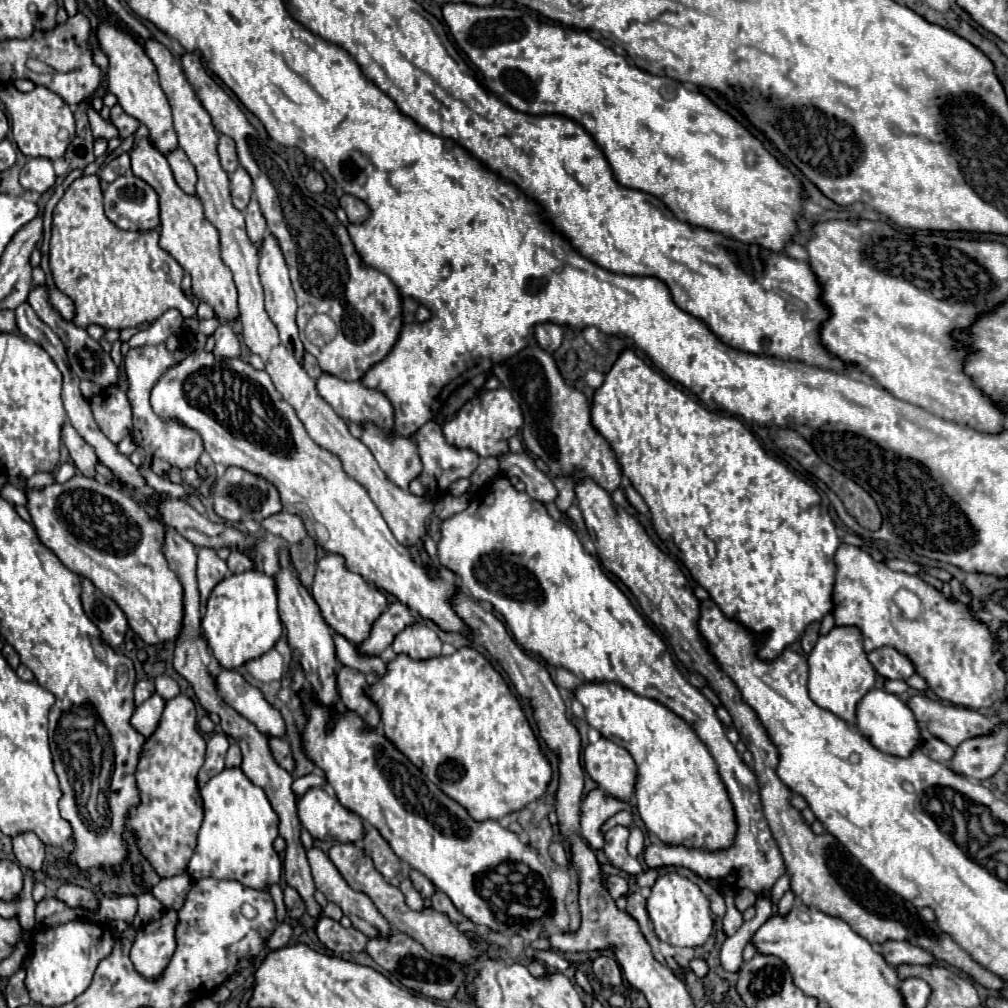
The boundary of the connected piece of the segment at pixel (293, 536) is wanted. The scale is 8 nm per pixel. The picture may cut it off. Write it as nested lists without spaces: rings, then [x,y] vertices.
[[[280,511],[272,517],[268,517],[266,521],[262,521],[262,527],[274,535],[280,535],[282,539],[286,539],[290,545],[300,543],[306,537],[306,529],[304,523],[298,515],[290,515],[286,511]]]

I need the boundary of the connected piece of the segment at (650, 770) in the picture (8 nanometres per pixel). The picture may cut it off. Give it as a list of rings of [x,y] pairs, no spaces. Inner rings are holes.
[[[586,683],[586,685],[580,685],[574,691],[574,695],[582,703],[586,721],[590,723],[590,727],[598,729],[606,739],[622,741],[620,745],[636,761],[638,813],[652,835],[656,835],[664,845],[682,845],[682,847],[692,847],[702,851],[722,851],[734,843],[736,817],[734,817],[734,807],[730,803],[728,791],[718,775],[716,763],[708,747],[698,739],[694,729],[684,719],[674,715],[662,703],[648,697],[640,697],[618,683]]]

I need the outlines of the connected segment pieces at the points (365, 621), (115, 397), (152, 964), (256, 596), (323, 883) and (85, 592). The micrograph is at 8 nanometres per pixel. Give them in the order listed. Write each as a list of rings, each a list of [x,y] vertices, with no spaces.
[[[326,555],[318,561],[318,569],[316,569],[310,591],[322,611],[322,617],[326,619],[326,623],[336,633],[350,639],[350,643],[354,643],[354,645],[360,645],[370,635],[374,621],[388,607],[386,597],[372,583],[364,581],[358,573],[348,571],[344,565],[344,559],[340,555]]]
[[[110,385],[102,389],[90,399],[90,405],[100,431],[112,443],[120,443],[132,431],[132,407],[122,387]]]
[[[166,911],[160,921],[152,921],[138,931],[132,943],[130,959],[134,963],[134,969],[144,979],[158,979],[158,975],[162,975],[166,969],[176,949],[176,925],[176,911]]]
[[[246,571],[222,579],[208,597],[202,631],[208,647],[224,669],[238,669],[246,661],[270,651],[282,635],[274,579],[260,571]]]
[[[308,849],[308,861],[310,861],[310,867],[312,867],[316,889],[320,889],[328,901],[336,903],[342,909],[342,913],[352,921],[352,927],[356,927],[358,931],[362,931],[368,939],[374,939],[374,935],[390,935],[390,931],[392,931],[390,923],[378,913],[378,909],[374,907],[374,903],[370,903],[370,897],[364,895],[364,893],[360,893],[360,891],[354,891],[342,879],[342,875],[338,873],[338,869],[334,867],[334,863],[328,859],[326,853],[322,853],[320,849]]]
[[[82,579],[82,605],[90,621],[102,631],[102,639],[110,647],[120,647],[128,631],[122,609],[112,599],[104,597],[88,579]]]

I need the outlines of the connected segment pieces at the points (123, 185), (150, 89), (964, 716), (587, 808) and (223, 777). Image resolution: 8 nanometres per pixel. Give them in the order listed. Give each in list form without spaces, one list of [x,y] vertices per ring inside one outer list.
[[[126,173],[104,191],[104,213],[120,229],[144,231],[160,225],[158,195],[142,179]]]
[[[104,13],[98,27],[96,27],[96,39],[100,49],[108,55],[110,67],[108,67],[108,91],[116,95],[120,107],[136,117],[140,123],[144,123],[150,129],[152,141],[156,145],[156,149],[160,149],[162,153],[168,153],[172,149],[178,147],[178,137],[176,131],[172,127],[172,113],[170,113],[170,105],[168,99],[164,95],[164,91],[160,89],[158,83],[158,73],[154,63],[150,61],[150,57],[146,55],[144,47],[138,43],[138,35],[130,31],[130,27],[120,21],[114,13]]]
[[[912,695],[908,697],[906,705],[912,709],[918,723],[926,723],[928,731],[950,747],[958,747],[962,741],[990,733],[994,729],[994,721],[980,715],[978,711],[942,705],[926,695]]]
[[[592,789],[582,805],[580,805],[580,835],[588,841],[588,845],[594,851],[600,851],[604,847],[604,835],[600,833],[600,825],[616,815],[618,811],[630,811],[630,805],[624,801],[614,799],[612,795],[604,793],[602,789]]]
[[[240,767],[224,769],[216,777],[212,777],[202,789],[202,801],[204,801],[204,821],[198,831],[198,845],[194,849],[194,855],[188,863],[188,875],[192,879],[234,879],[250,889],[268,891],[270,885],[280,881],[282,863],[278,853],[274,851],[274,839],[278,837],[278,815],[274,813],[266,793],[254,785]]]

